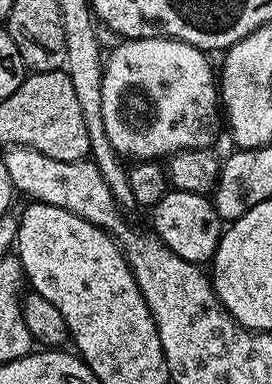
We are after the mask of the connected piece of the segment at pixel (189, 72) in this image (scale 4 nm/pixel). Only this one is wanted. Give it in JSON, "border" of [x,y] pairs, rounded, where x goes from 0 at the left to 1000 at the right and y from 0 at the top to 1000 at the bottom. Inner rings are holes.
{"border":[[[603,94],[452,102],[434,112],[449,115],[426,117],[375,167],[368,333],[390,341],[408,380],[482,422],[566,422],[596,411],[581,406],[768,388],[768,375],[801,354],[801,313],[809,323],[809,219],[794,206],[790,169],[787,177],[772,169],[776,148],[746,128]]]}

